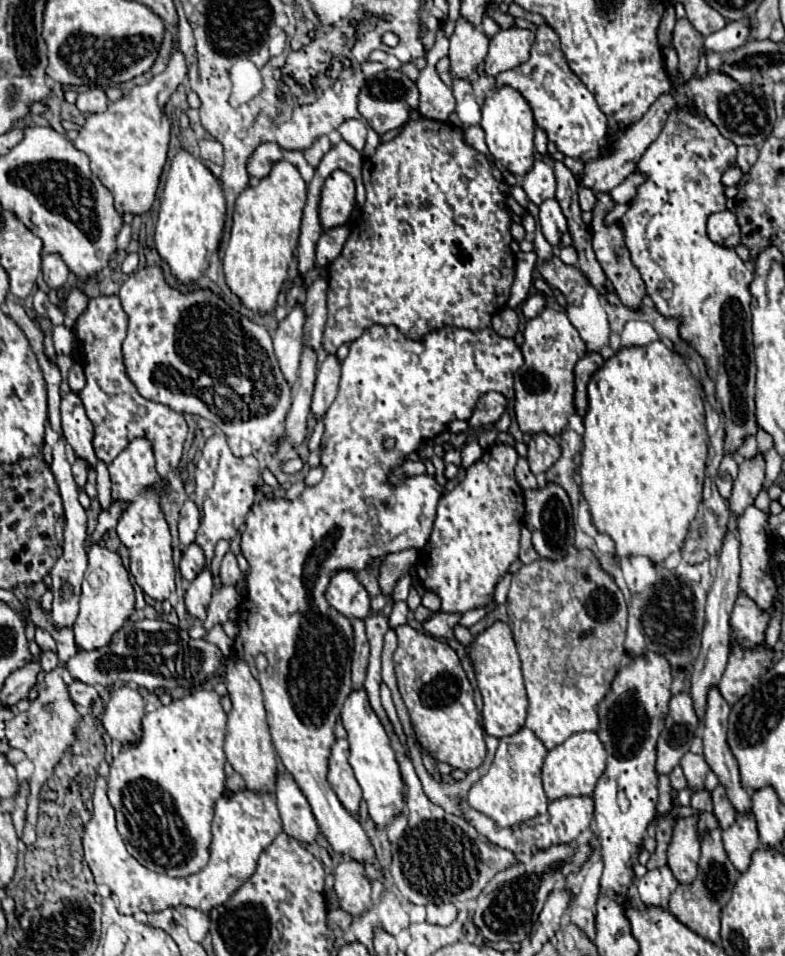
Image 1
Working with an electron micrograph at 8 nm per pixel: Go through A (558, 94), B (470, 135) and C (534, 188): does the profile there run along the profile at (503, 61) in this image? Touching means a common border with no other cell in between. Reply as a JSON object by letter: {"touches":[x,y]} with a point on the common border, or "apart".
{"A":{"touches":[522,62]},"B":"apart","C":"apart"}

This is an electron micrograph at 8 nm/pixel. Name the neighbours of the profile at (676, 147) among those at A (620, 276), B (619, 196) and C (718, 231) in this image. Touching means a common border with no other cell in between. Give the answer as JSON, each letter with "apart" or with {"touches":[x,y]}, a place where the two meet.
{"A":{"touches":[632,259]},"B":{"touches":[640,184]},"C":{"touches":[707,233]}}

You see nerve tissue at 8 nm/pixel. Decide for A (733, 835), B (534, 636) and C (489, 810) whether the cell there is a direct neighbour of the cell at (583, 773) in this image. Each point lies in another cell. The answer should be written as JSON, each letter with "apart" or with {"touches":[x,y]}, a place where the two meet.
{"A":"apart","B":{"touches":[569,736]},"C":{"touches":[541,779]}}

